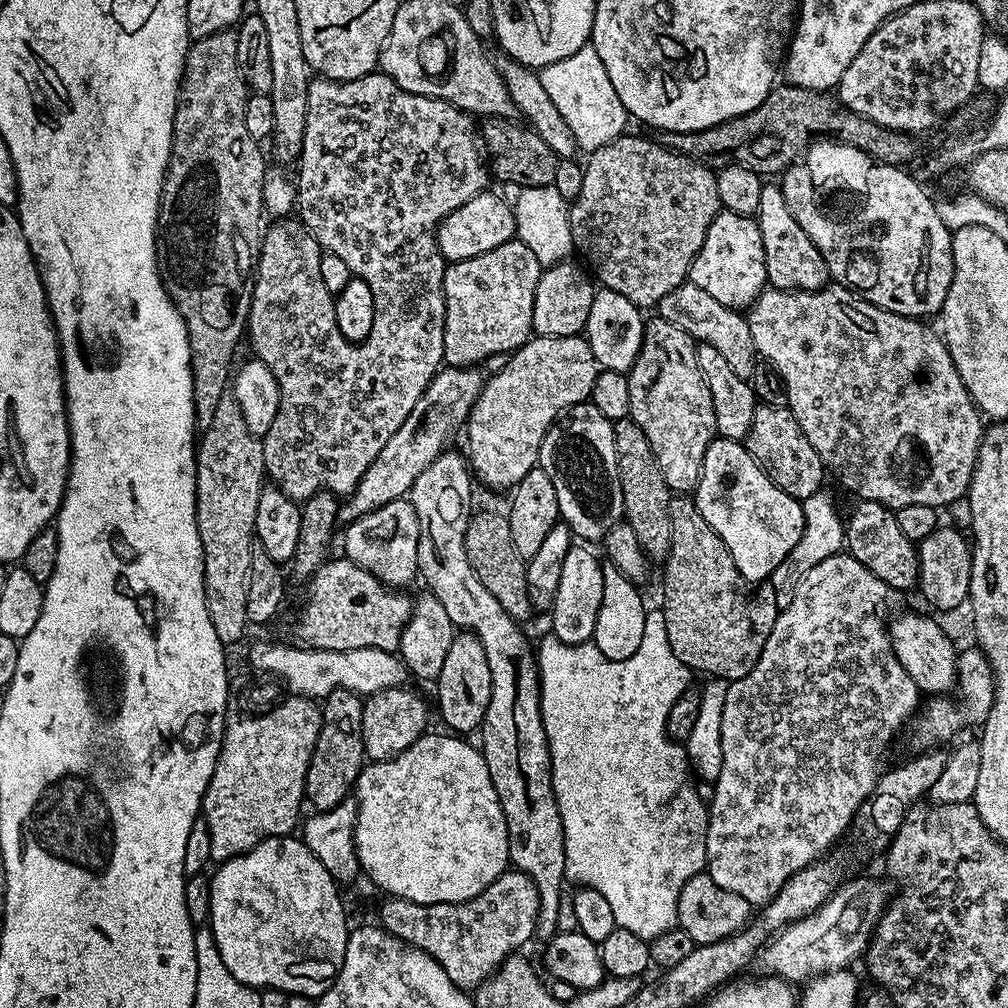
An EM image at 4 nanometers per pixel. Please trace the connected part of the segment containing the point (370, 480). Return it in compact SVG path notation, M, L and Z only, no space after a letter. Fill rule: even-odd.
M444 366L437 371L426 386L422 398L414 402L414 410L398 426L394 438L382 446L382 454L374 458L374 462L362 474L358 486L341 503L338 513L344 522L365 516L375 508L386 506L386 502L407 497L412 490L412 483L422 474L426 466L430 466L449 447L448 439L456 432L456 427L463 425L472 411L474 402L480 397L482 376L476 373L475 367L454 368Z

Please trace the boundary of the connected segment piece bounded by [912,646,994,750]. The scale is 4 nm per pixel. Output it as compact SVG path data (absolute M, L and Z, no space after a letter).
M969 646L965 652L963 649L957 655L956 684L958 685L958 691L955 695L936 694L931 698L925 699L919 705L918 711L914 716L916 733L912 736L913 742L918 746L916 747L917 749L935 749L937 746L947 745L947 740L951 736L958 735L960 728L966 727L967 724L979 726L984 723L986 714L990 714L990 702L994 702L994 678L984 653L979 648Z

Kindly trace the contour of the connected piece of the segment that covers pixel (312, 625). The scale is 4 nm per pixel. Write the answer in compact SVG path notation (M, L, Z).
M329 558L327 562L319 570L311 576L306 582L308 593L304 596L304 605L300 608L300 613L296 616L296 636L301 645L306 648L325 648L326 650L334 650L341 652L342 650L362 650L363 648L377 648L378 650L386 650L387 652L396 652L400 646L400 639L402 638L402 630L408 624L408 615L412 613L412 605L414 603L413 597L407 596L407 591L404 590L390 590L388 585L383 584L378 578L374 578L374 574L370 574L366 570L362 570L362 566L358 566L353 560L347 558Z

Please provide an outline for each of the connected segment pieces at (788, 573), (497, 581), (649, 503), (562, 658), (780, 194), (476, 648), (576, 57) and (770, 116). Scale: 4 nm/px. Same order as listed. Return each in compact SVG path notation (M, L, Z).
M826 488L820 489L801 501L804 516L802 538L769 576L768 583L774 590L775 604L778 610L790 606L794 600L794 590L798 588L798 583L810 570L818 566L818 563L824 562L826 558L837 555L845 545L846 528L842 516L839 516L836 510L834 498L828 491L829 489Z
M503 511L480 512L468 521L468 529L464 538L466 558L470 558L470 566L474 574L498 598L498 606L510 614L518 622L524 622L528 615L534 612L530 602L530 594L526 594L527 563L520 557L518 550L514 550L514 538L510 534L510 522Z
M630 418L615 421L614 446L618 458L618 474L622 482L624 520L634 530L638 542L644 547L644 553L653 561L663 561L672 541L670 502L673 493L662 478L656 455L652 452L646 434L642 434L642 426L638 426Z
M663 611L648 612L646 630L642 634L642 646L630 658L625 660L608 660L595 643L567 644L558 637L545 634L540 640L540 648L535 649L536 663L540 669L540 713L548 739L548 749L552 759L552 785L558 802L558 810L562 818L564 845L566 846L565 877L569 881L577 880L576 884L585 888L593 888L603 898L614 912L616 926L625 928L638 938L651 942L658 934L666 934L666 930L677 927L678 894L682 886L692 876L699 876L705 871L708 863L706 855L706 834L708 828L708 804L700 801L696 788L692 785L694 773L689 767L685 745L666 735L670 706L674 706L678 694L690 687L690 670L678 658L674 658L674 650L670 650L670 642L666 638L666 622Z
M765 183L762 198L758 198L760 211L754 219L760 227L762 246L766 254L766 274L768 284L773 288L786 288L789 290L811 290L823 288L829 283L830 273L818 246L802 230L790 210L784 197L783 187L779 183Z
M460 630L453 635L450 650L442 661L442 670L436 675L436 704L444 719L445 729L456 734L475 733L484 722L486 706L490 706L490 666L486 663L486 650L473 632Z
M582 47L570 54L570 58L547 64L538 73L543 89L550 94L551 101L573 131L577 149L581 153L597 152L625 131L624 123L629 123L629 114L622 106L622 98L618 98L618 93L610 83L610 74L606 74L602 58L598 58L592 47Z
M787 82L777 83L772 93L758 107L746 114L735 116L719 126L710 126L701 132L666 132L663 133L662 140L673 152L688 156L691 160L697 160L699 164L704 164L713 170L737 164L761 174L767 174L767 172L780 174L793 167L801 159L802 153L813 143L812 135L815 132L818 134L817 137L831 138L841 144L849 144L862 150L878 164L908 166L912 160L913 137L909 133L895 132L886 126L878 126L878 122L870 122L870 118L862 118L854 114L854 110L845 106L831 91L815 92Z

